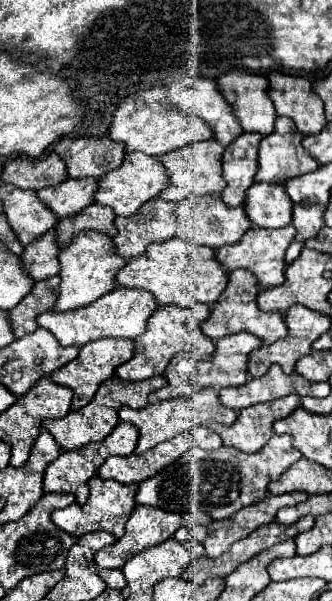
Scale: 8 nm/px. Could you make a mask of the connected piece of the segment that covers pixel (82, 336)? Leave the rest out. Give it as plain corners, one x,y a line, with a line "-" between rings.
114,288
106,296
98,298
96,302
76,308
70,312
44,312
38,316
38,326
46,328
56,336
56,340
62,346
84,346
88,342
100,340
100,338
136,338
146,330
146,320
152,316
152,312
158,308
154,296
146,290
128,290
128,288

